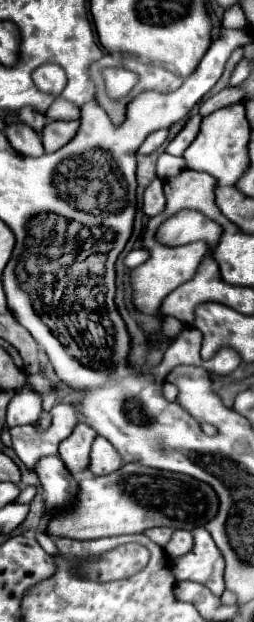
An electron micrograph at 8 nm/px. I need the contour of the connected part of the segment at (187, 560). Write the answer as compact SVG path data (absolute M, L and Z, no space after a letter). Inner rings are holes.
M192 529L194 547L190 553L170 561L170 571L174 573L176 581L196 581L208 587L214 595L222 595L224 591L224 559L218 551L216 543L212 541L210 533L202 529Z

